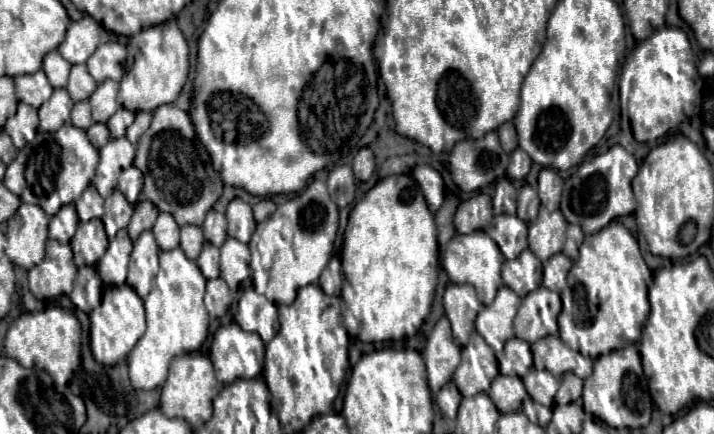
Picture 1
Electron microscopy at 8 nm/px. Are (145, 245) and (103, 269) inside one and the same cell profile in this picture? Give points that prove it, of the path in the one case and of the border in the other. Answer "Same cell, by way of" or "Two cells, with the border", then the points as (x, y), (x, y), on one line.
Two cells, with the border (126, 283), (130, 254), (133, 250), (133, 241)

